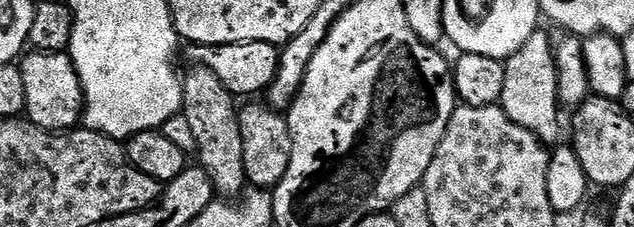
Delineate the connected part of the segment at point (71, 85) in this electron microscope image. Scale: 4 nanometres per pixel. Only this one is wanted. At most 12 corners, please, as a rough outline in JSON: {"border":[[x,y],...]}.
{"border":[[65,52],[20,61],[27,119],[47,132],[76,129],[85,95]]}

